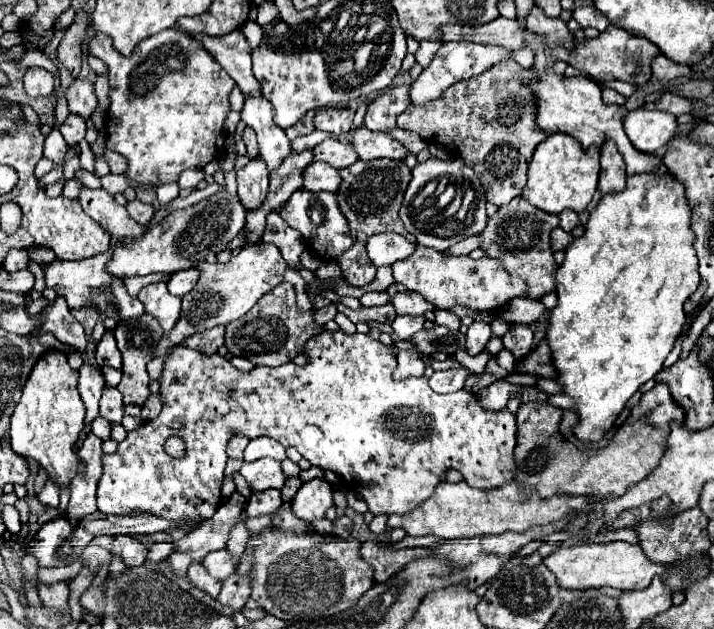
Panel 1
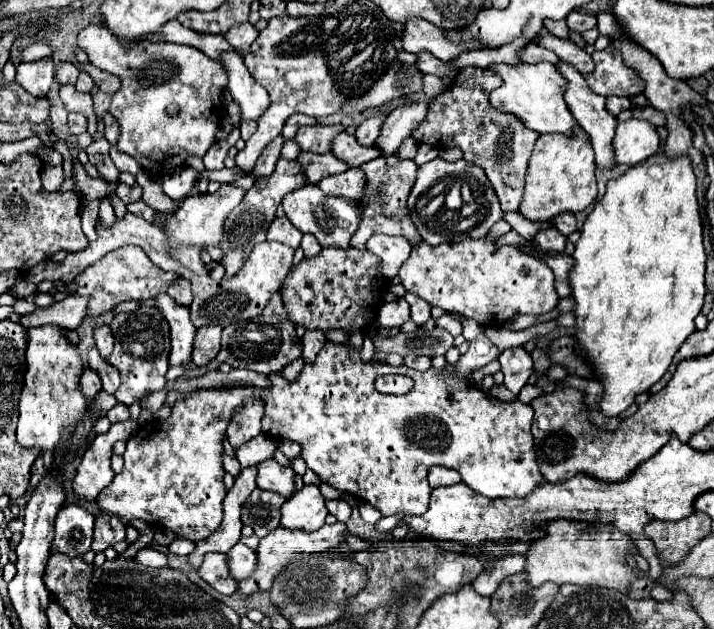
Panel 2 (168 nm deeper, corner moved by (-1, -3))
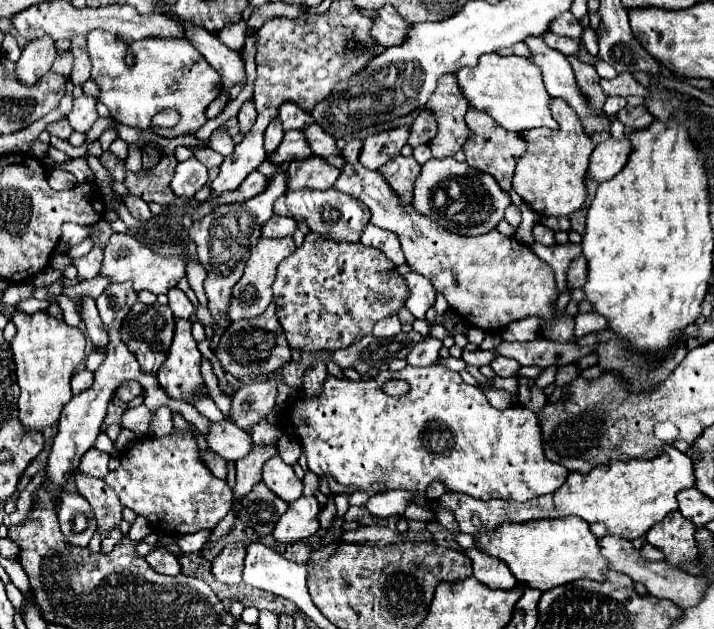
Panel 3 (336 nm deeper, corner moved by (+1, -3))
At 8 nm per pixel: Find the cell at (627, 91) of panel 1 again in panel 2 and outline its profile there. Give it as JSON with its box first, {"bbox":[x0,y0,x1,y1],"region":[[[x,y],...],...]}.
{"bbox":[557,61,617,167],"region":[[[559,61],[559,63],[557,63],[557,71],[559,71],[561,77],[567,81],[567,87],[565,87],[565,93],[563,93],[565,103],[567,103],[569,111],[571,111],[571,115],[575,117],[575,121],[581,125],[581,129],[587,131],[587,135],[589,135],[589,139],[591,139],[591,145],[593,145],[593,149],[595,149],[597,167],[615,167],[615,157],[613,157],[613,147],[611,147],[611,143],[613,143],[613,137],[615,137],[617,119],[605,109],[605,99],[603,99],[601,95],[595,95],[595,93],[587,87],[583,75],[581,75],[575,67],[571,67],[569,63]]]}

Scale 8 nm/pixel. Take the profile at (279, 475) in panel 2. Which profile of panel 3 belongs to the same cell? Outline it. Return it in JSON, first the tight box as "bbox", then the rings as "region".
{"bbox":[263,455,303,503],"region":[[[279,455],[271,457],[263,467],[263,483],[277,493],[283,501],[291,503],[301,497],[303,483],[297,479],[291,465],[287,465]]]}

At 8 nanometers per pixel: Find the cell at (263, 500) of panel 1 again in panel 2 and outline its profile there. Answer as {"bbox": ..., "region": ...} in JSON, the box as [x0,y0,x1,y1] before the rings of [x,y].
{"bbox":[241,489,285,537],"region":[[[255,489],[247,503],[243,503],[243,515],[241,521],[249,527],[253,527],[257,537],[269,535],[273,529],[279,527],[281,521],[281,505],[285,503],[285,497],[275,495],[273,491]]]}

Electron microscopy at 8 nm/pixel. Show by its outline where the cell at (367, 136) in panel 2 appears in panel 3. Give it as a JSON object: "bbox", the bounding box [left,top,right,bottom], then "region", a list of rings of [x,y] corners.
{"bbox":[343,139,363,163],"region":[[[353,139],[351,143],[345,145],[343,155],[347,157],[349,163],[357,163],[357,161],[359,161],[359,151],[361,151],[361,147],[363,147],[363,141],[361,141],[361,139]]]}

